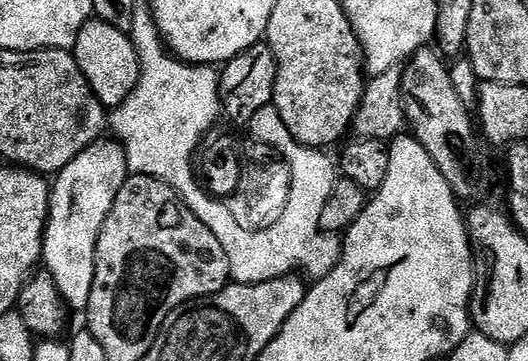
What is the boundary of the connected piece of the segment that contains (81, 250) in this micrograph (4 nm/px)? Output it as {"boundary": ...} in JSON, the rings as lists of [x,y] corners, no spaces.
{"boundary":[[[101,140],[86,148],[66,168],[55,175],[48,196],[48,227],[44,229],[43,269],[49,278],[54,280],[58,292],[63,296],[69,311],[87,311],[90,304],[90,288],[94,284],[94,268],[96,267],[96,249],[98,236],[102,232],[102,224],[106,224],[106,216],[110,216],[110,208],[114,208],[114,200],[118,200],[118,192],[122,184],[130,176],[128,161],[124,147],[115,140]]]}

